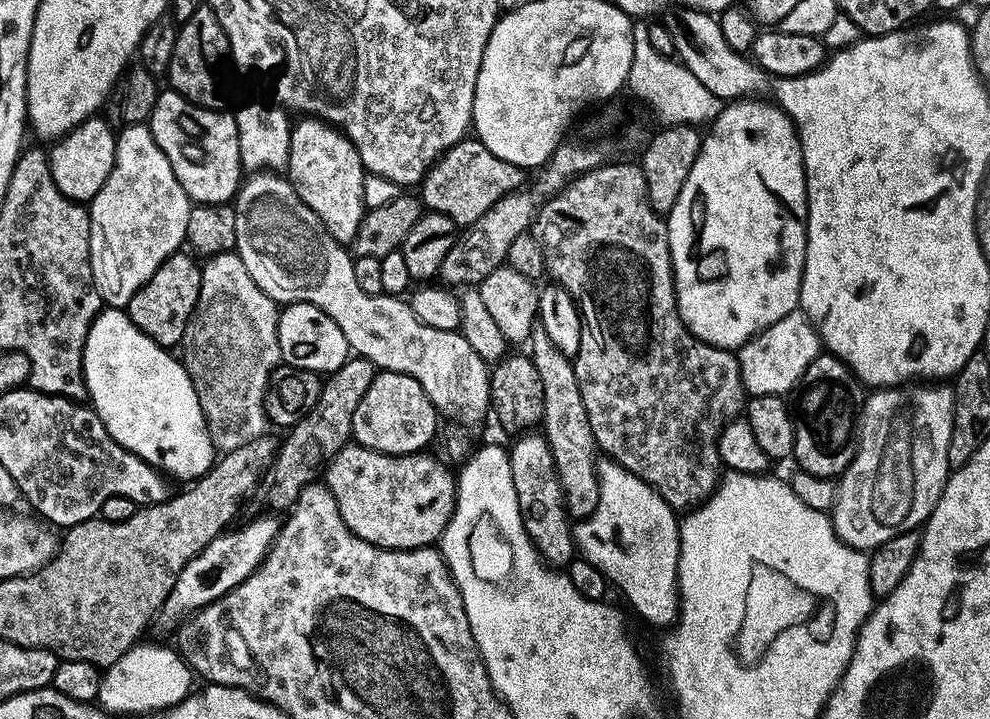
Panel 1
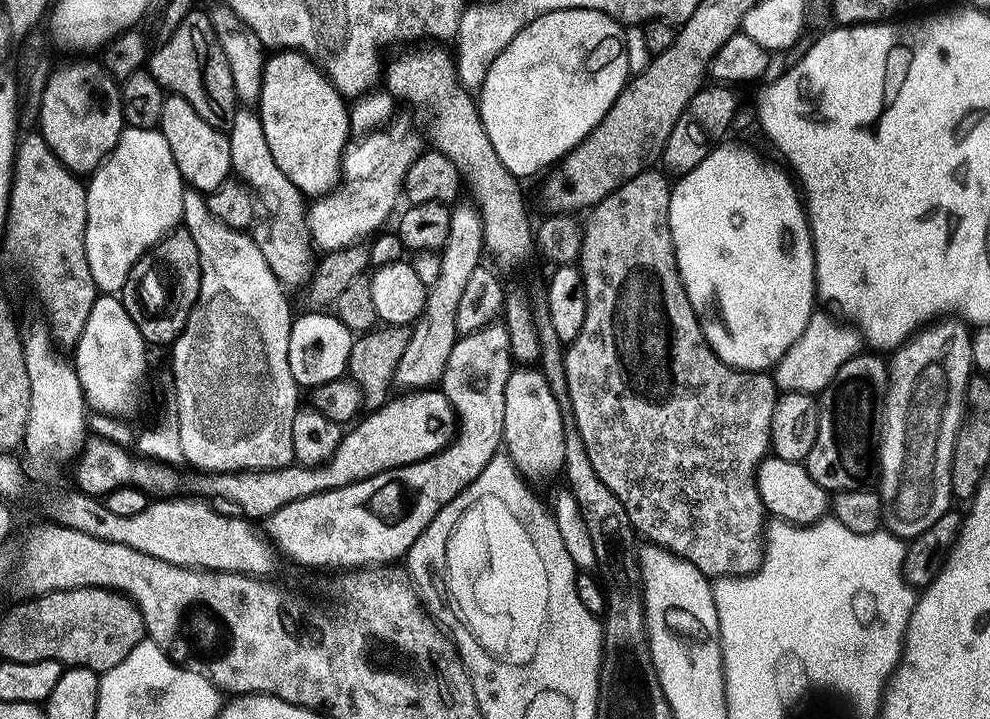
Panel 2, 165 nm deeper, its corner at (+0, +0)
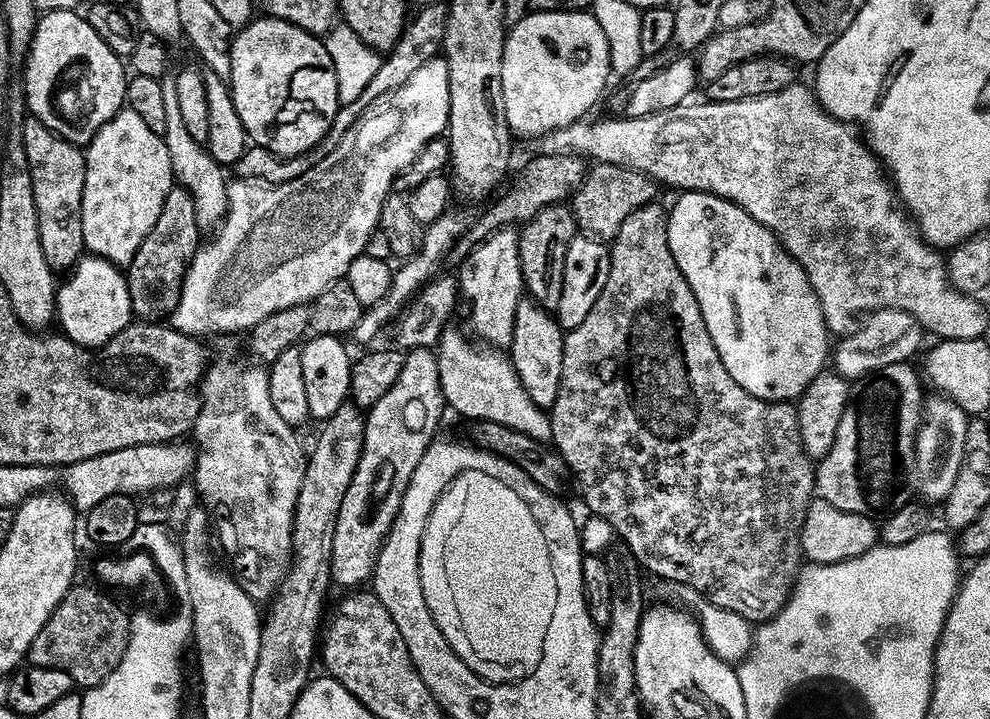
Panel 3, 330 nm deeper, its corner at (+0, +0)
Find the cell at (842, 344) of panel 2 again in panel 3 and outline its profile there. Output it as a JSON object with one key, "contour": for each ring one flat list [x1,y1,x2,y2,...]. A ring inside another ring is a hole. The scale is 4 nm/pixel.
{"contour":[[883,308,877,312,867,313,861,320,864,321,837,348,836,345,834,348,835,371,852,382,886,364,911,361,911,356,919,350,920,343,923,342,924,336,926,337,920,321,902,310]]}

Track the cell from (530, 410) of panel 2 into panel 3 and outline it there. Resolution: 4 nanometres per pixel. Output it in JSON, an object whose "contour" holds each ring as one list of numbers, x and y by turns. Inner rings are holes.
{"contour":[[521,298,516,304,513,322,510,359,516,376,522,382,528,397,540,408,551,409,558,398,558,386,562,378,562,350,565,333,551,311,546,312,537,301]]}

